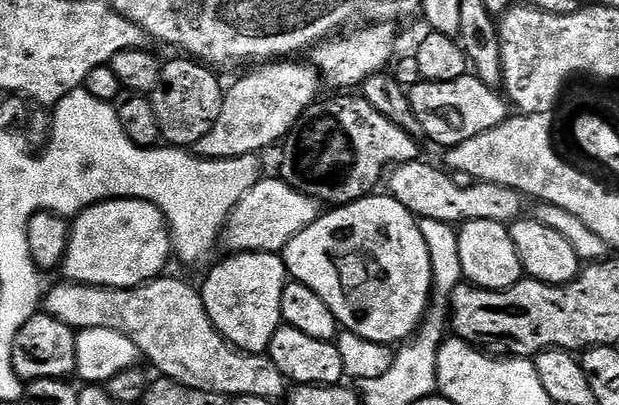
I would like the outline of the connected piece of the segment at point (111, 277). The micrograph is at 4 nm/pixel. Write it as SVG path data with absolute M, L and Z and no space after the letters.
M107 199L88 207L72 220L63 272L68 282L85 283L89 287L140 287L158 278L169 259L169 223L159 208L142 199Z

